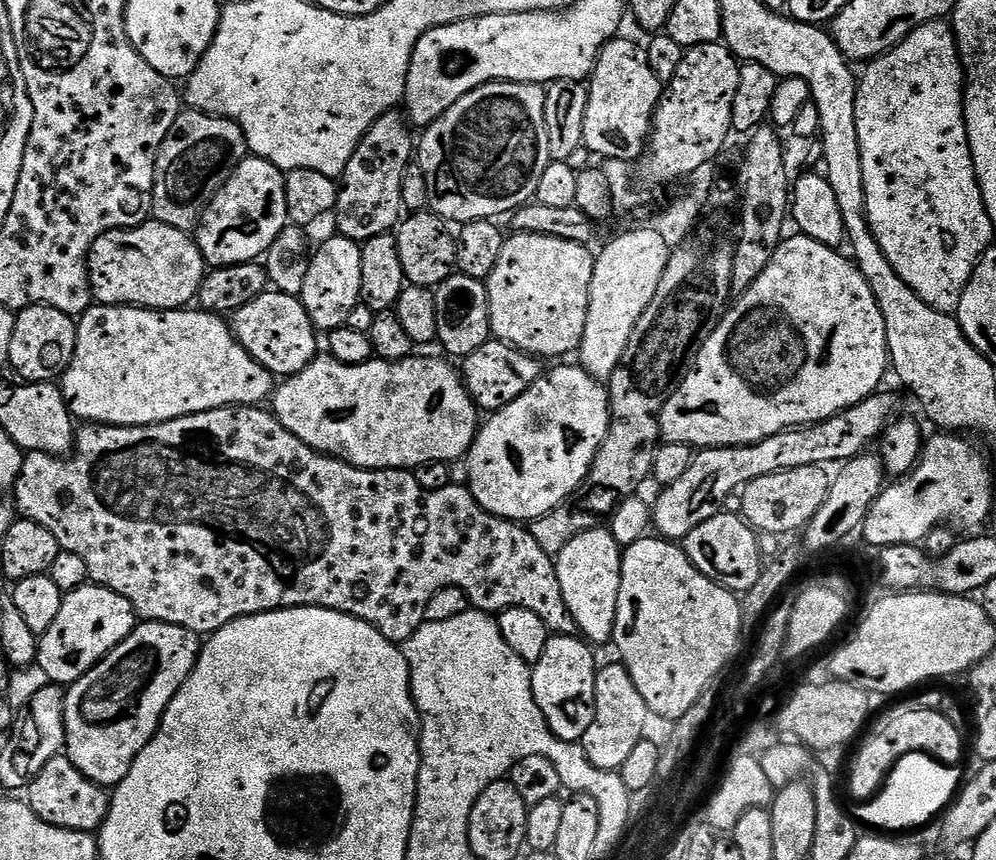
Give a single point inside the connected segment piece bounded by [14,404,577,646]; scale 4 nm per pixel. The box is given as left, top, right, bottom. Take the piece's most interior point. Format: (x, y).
(197, 521)

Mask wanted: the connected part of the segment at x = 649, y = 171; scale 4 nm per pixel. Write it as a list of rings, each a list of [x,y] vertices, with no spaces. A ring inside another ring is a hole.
[[[717,42],[685,51],[678,74],[667,81],[652,116],[652,130],[643,157],[644,176],[656,184],[688,178],[698,166],[715,161],[732,131],[734,90],[738,90],[741,61]]]

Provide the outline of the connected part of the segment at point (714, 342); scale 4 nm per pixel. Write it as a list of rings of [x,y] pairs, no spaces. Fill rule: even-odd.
[[[799,234],[789,235],[781,240],[778,250],[774,250],[774,258],[770,258],[770,266],[758,274],[758,278],[745,292],[735,297],[734,303],[725,311],[720,325],[706,338],[702,350],[696,355],[696,360],[689,368],[684,381],[676,387],[671,398],[660,415],[660,438],[665,444],[689,444],[693,450],[705,448],[737,448],[743,444],[757,444],[770,434],[785,432],[787,428],[803,428],[817,424],[839,412],[845,412],[850,406],[862,402],[873,395],[881,387],[884,371],[890,368],[888,359],[888,343],[886,342],[886,324],[882,322],[882,310],[878,310],[878,302],[874,298],[874,290],[862,278],[855,263],[843,251],[822,246],[822,242],[814,242],[814,238]]]

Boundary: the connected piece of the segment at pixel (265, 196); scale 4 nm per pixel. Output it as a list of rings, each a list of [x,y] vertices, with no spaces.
[[[249,155],[247,160],[236,167],[234,174],[222,186],[220,193],[208,203],[208,209],[202,214],[194,233],[196,244],[204,256],[205,265],[212,268],[225,268],[235,264],[251,264],[259,261],[270,251],[272,243],[290,224],[284,177],[285,173],[282,169],[260,156]]]

